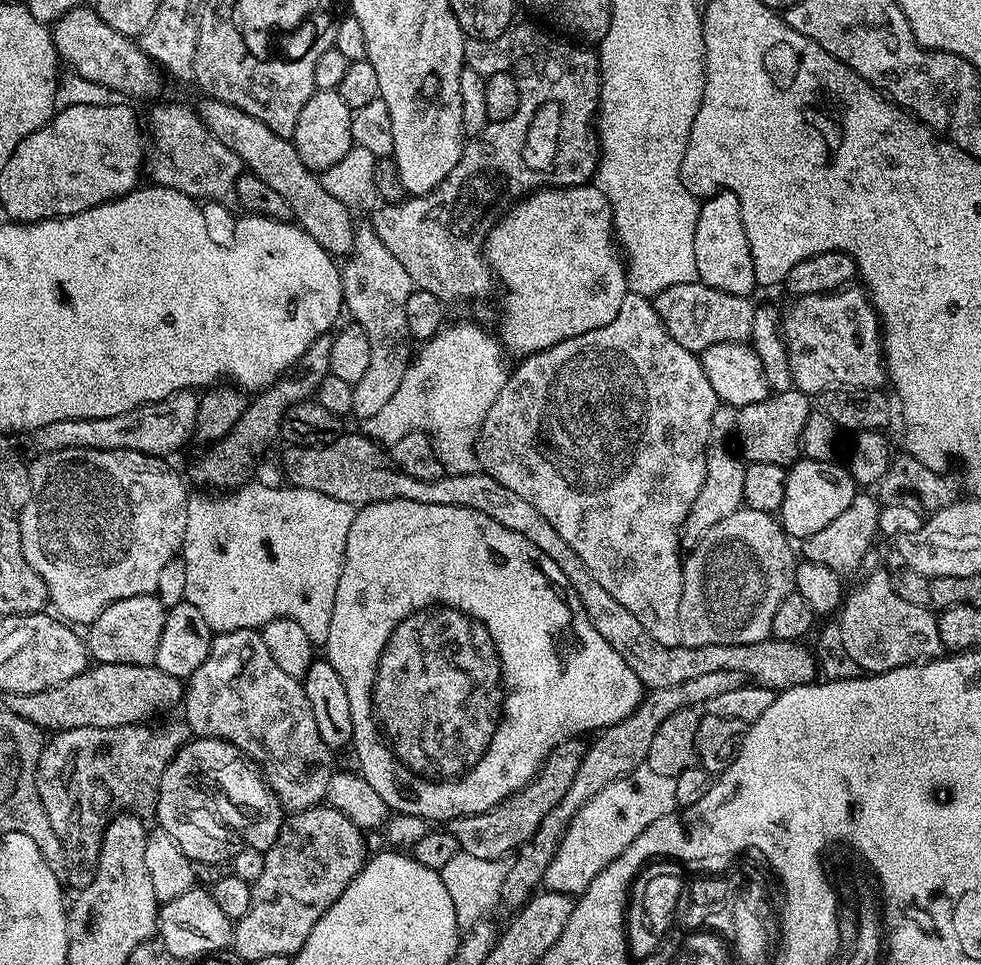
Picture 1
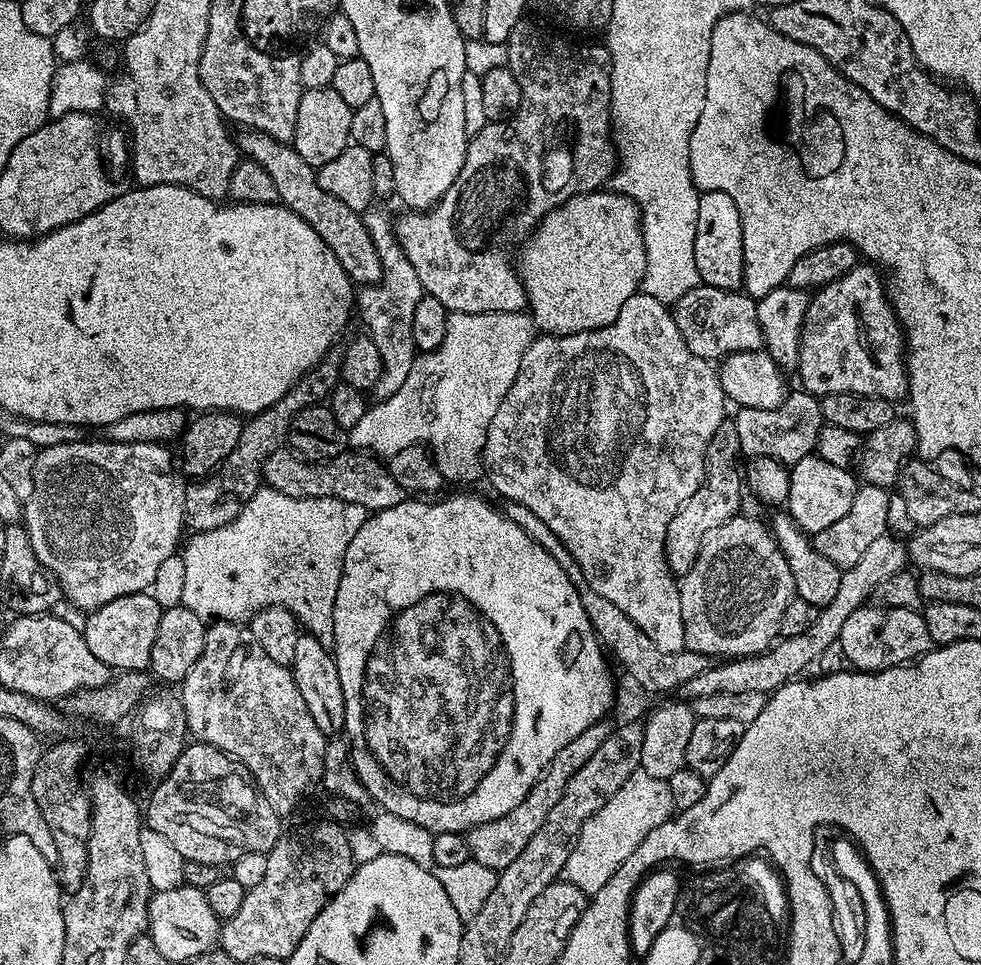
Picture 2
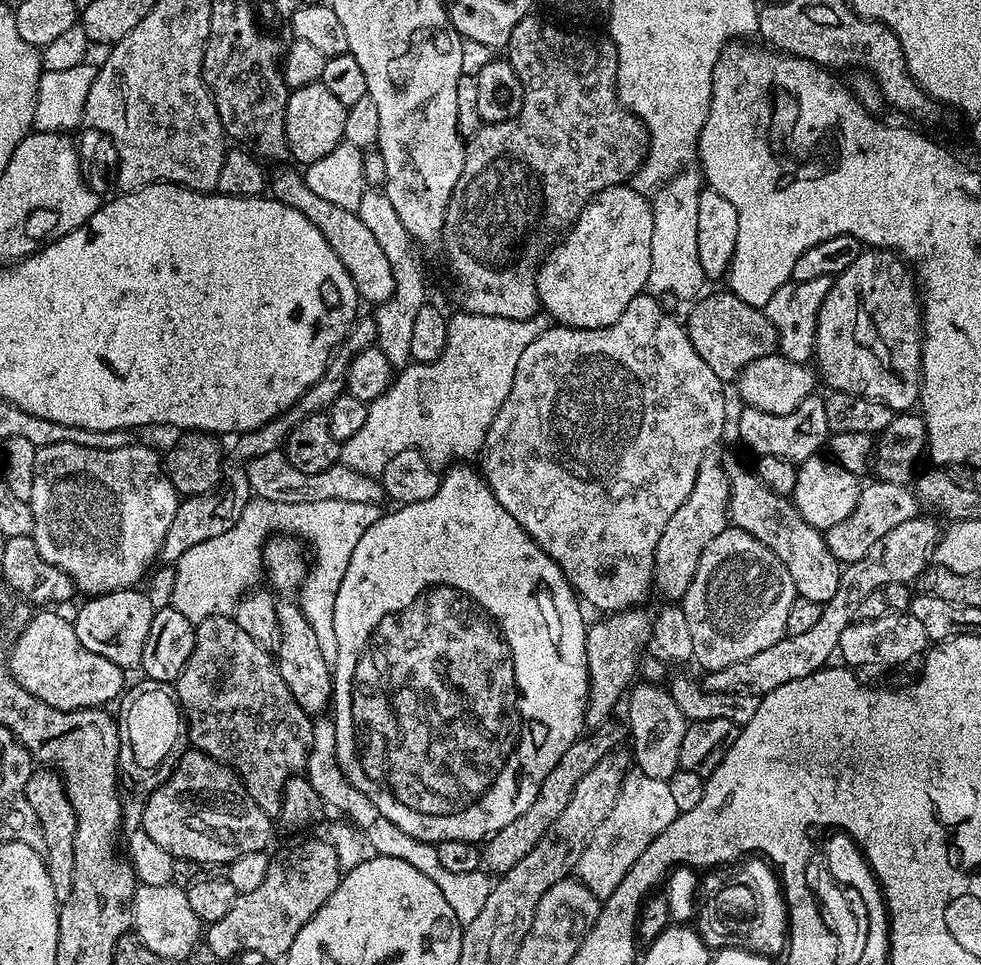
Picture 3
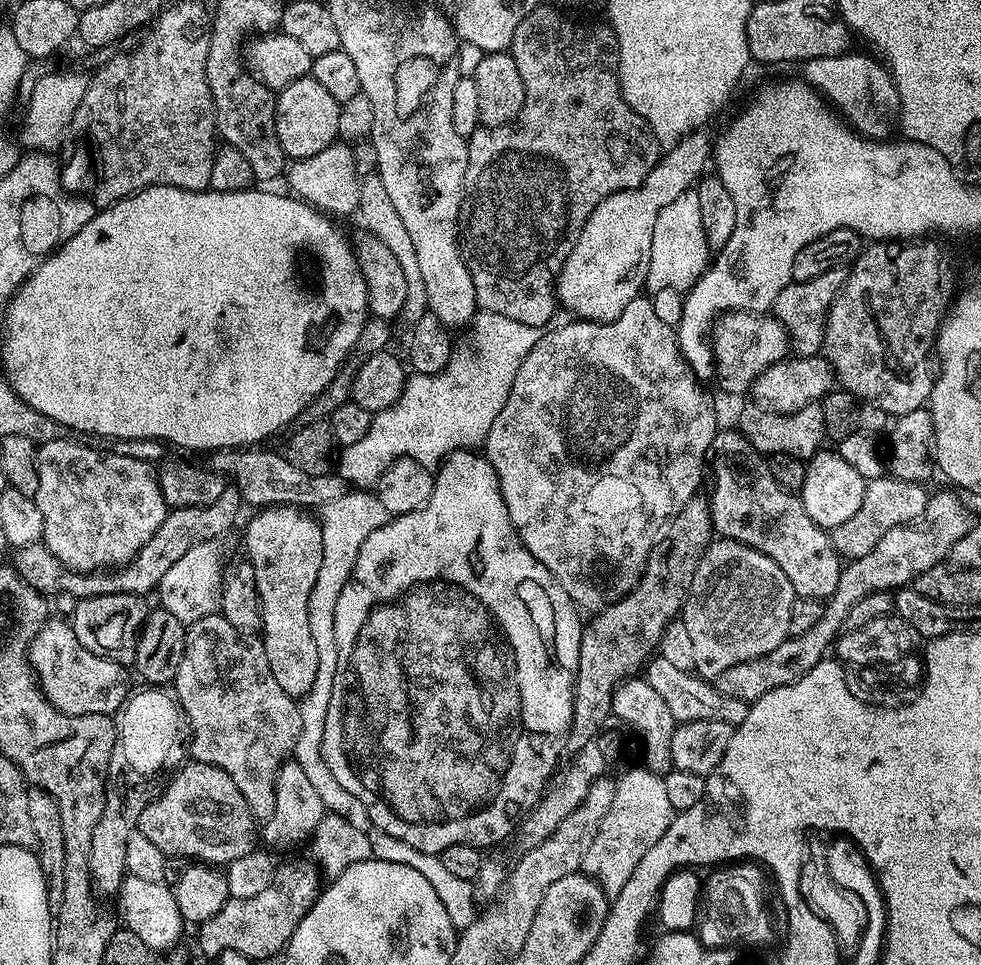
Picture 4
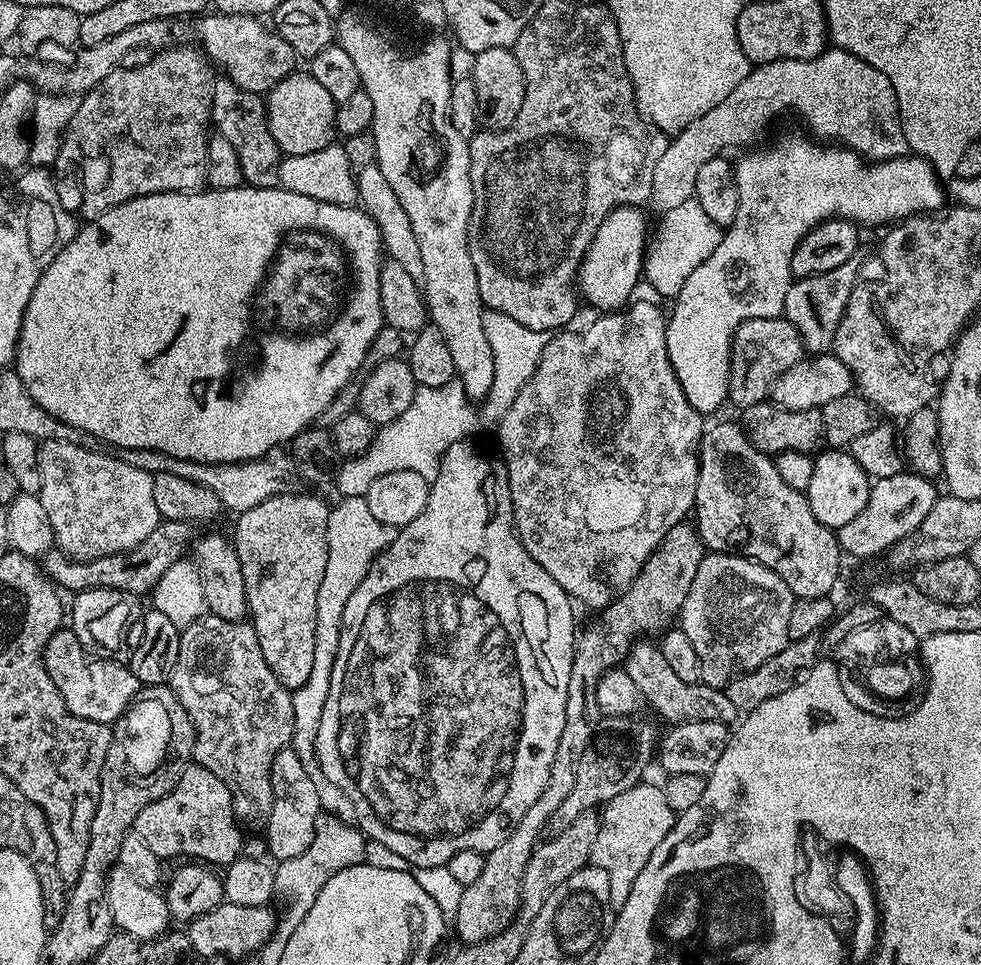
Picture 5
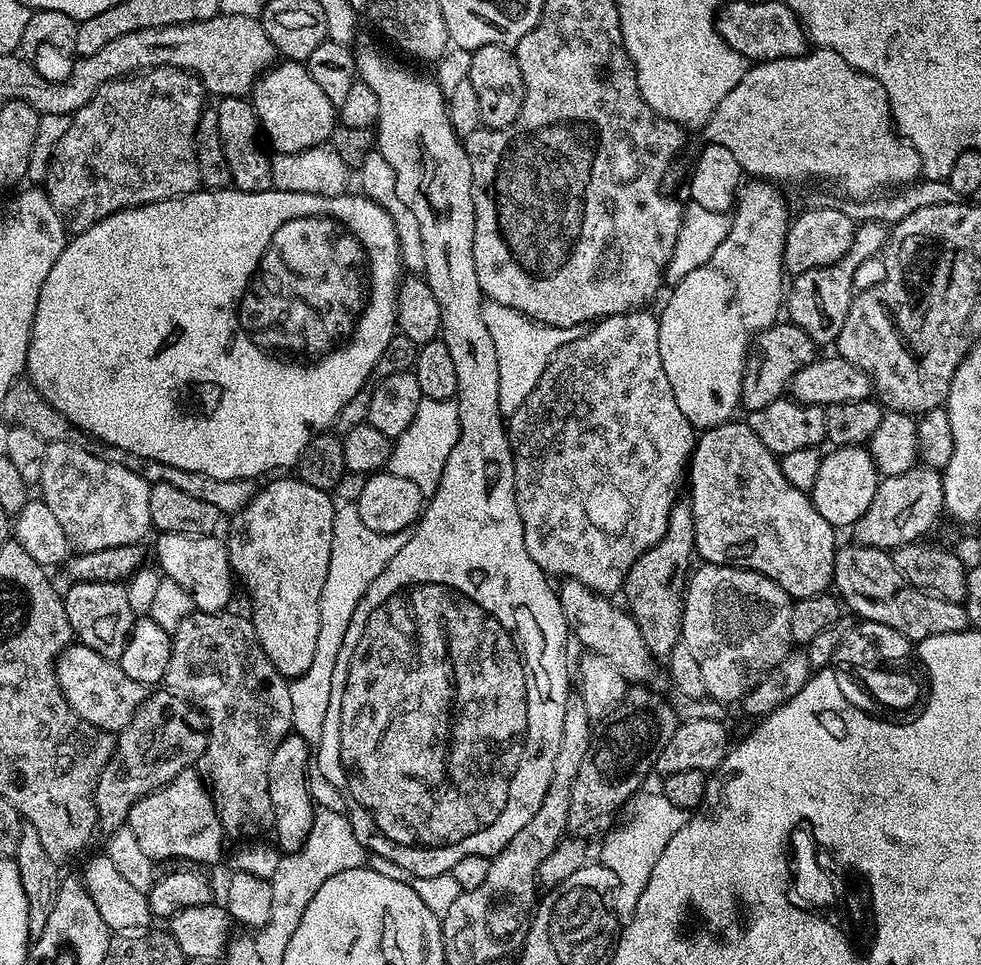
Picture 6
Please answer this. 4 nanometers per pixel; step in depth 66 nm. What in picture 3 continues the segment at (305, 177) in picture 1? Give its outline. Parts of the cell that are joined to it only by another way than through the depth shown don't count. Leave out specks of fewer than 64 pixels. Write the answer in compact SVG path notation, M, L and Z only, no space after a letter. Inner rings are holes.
M284 168L277 174L276 180L271 181L270 188L275 199L281 200L286 206L298 210L330 242L334 254L338 254L340 265L346 266L349 281L355 286L365 305L379 306L385 304L394 294L396 282L394 270L390 268L390 261L382 250L382 245L374 239L374 233L362 222L356 212L342 210L342 206L334 206L334 202L326 202L326 198L318 198L310 186L306 186L303 175L297 170Z

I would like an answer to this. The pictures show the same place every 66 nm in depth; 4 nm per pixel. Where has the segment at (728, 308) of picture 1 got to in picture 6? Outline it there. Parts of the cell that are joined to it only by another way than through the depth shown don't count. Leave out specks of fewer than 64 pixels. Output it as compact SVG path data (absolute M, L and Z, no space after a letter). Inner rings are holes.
M777 322L764 329L753 339L748 357L744 359L744 377L740 391L740 403L748 412L762 410L770 402L781 399L789 391L794 374L812 360L817 359L818 346L797 324Z

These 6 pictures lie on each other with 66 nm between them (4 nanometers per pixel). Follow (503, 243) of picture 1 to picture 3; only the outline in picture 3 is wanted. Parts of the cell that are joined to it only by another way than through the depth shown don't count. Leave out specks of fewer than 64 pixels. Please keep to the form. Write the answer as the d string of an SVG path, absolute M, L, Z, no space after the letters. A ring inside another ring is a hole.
M627 183L602 190L580 211L571 228L564 233L562 242L553 247L540 265L536 285L541 309L557 325L566 328L605 328L618 322L622 310L647 289L653 242L654 214L649 197Z

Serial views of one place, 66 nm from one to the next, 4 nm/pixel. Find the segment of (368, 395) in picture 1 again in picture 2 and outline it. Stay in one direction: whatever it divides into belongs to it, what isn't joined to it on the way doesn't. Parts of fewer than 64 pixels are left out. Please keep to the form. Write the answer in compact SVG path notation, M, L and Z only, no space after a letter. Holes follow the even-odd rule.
M369 210L363 213L364 225L370 234L370 242L378 250L378 258L384 267L384 273L380 283L375 286L364 286L359 289L360 308L358 304L358 316L364 319L367 335L372 337L374 346L378 346L378 354L382 354L382 366L384 373L382 378L373 386L371 395L377 401L390 398L394 390L402 387L406 377L410 375L410 366L416 359L416 343L414 342L414 309L418 302L426 295L422 282L418 282L418 274L414 274L414 266L410 266L410 258L402 250L402 246L396 240L393 221L387 220L377 210Z

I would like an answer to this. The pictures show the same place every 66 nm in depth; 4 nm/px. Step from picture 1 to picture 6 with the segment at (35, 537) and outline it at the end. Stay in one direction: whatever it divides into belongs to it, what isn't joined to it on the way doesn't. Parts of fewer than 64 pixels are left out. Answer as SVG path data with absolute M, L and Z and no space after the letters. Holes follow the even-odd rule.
M63 440L46 443L46 458L42 458L42 478L38 485L42 497L51 513L58 518L59 525L65 530L69 545L76 552L110 550L127 544L139 544L143 536L150 532L150 485L139 472L126 470L114 462L102 462L87 447L79 448L79 443Z

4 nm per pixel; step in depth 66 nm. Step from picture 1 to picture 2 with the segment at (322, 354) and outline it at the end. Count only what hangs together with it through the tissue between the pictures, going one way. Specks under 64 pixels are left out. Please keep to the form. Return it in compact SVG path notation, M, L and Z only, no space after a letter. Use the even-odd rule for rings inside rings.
M332 347L324 359L311 368L285 396L278 398L274 406L262 410L251 417L238 438L238 446L224 459L220 467L210 478L200 478L189 483L184 490L184 523L193 533L214 530L226 526L242 510L242 506L262 487L262 465L274 450L285 447L292 419L304 408L315 404L324 404L331 397L333 388L340 380L340 361L342 352L339 347Z

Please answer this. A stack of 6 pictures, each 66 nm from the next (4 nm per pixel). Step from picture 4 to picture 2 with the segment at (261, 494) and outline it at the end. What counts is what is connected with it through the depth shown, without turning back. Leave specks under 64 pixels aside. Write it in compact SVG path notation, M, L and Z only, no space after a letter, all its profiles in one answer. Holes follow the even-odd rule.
M285 446L266 458L262 480L267 487L290 494L290 498L338 498L342 502L358 502L369 514L398 506L406 498L404 488L394 482L387 467L377 457L359 450L345 450L330 460L313 462Z

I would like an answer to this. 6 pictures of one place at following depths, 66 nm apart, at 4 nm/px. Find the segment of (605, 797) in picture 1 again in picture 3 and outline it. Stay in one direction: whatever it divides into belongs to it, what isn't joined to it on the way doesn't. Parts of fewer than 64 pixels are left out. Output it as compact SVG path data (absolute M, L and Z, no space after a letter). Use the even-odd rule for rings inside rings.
M639 770L629 771L614 802L614 810L610 810L602 826L592 832L592 839L585 846L582 858L578 858L575 879L585 884L600 901L608 900L610 894L618 890L618 882L626 878L630 866L638 862L642 850L646 850L646 846L650 846L650 842L654 842L654 838L658 838L658 834L662 834L662 830L673 824L679 815L668 781L649 778Z

